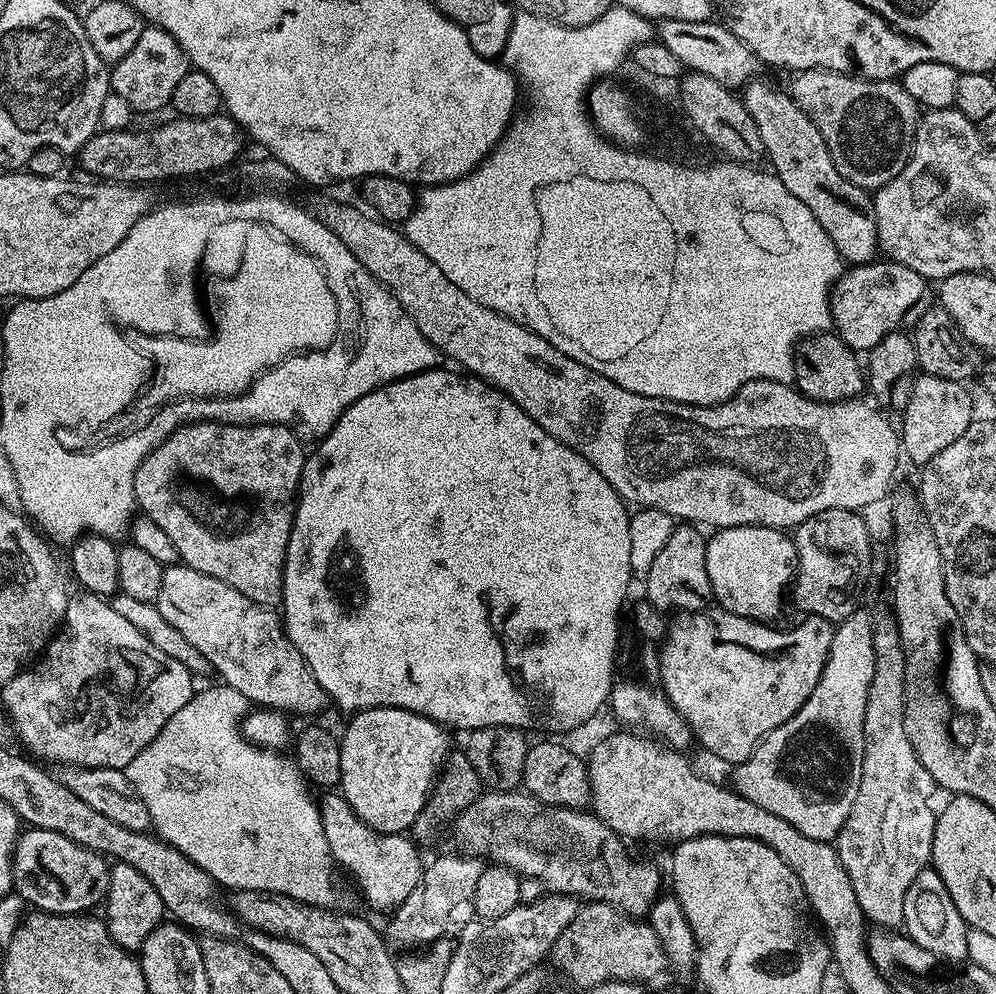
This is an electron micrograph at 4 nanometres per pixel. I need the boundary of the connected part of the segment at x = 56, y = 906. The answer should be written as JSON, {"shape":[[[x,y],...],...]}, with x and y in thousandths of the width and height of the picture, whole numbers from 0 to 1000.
{"shape":[[[31,831],[21,836],[12,855],[12,892],[15,900],[23,903],[25,910],[50,918],[54,922],[84,920],[99,910],[108,899],[108,875],[110,869],[99,857],[82,852],[78,847],[58,839],[54,835],[42,835]]]}

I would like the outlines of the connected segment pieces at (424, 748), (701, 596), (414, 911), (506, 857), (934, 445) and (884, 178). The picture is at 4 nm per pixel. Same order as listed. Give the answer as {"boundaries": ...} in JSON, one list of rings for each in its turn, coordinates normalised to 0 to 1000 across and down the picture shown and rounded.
{"boundaries":[[[[366,712],[356,717],[350,724],[353,725],[350,726],[349,733],[346,734],[345,740],[342,739],[340,741],[342,755],[342,785],[339,790],[340,796],[343,798],[346,807],[355,815],[355,819],[359,819],[359,823],[367,831],[371,831],[381,837],[409,838],[411,834],[413,834],[415,827],[420,823],[422,816],[429,811],[430,803],[434,799],[442,774],[452,759],[449,740],[451,737],[448,735],[447,729],[440,728],[438,725],[428,722],[424,718],[413,716],[407,712]]],[[[690,525],[680,526],[669,549],[665,549],[661,561],[657,561],[657,569],[653,569],[649,587],[651,587],[649,603],[658,612],[664,614],[680,612],[678,615],[683,618],[708,615],[715,604],[713,577],[709,577],[708,536],[702,530]]],[[[462,860],[466,861],[442,861],[435,869],[431,868],[427,872],[420,891],[416,891],[412,903],[408,903],[408,907],[404,907],[404,911],[393,919],[391,926],[394,927],[390,930],[388,942],[395,951],[398,949],[400,953],[406,954],[402,956],[422,956],[434,950],[437,946],[457,944],[478,922],[478,916],[476,915],[476,895],[480,891],[480,883],[484,883],[484,875],[488,872],[488,869],[481,860]]],[[[525,795],[517,797],[487,796],[456,826],[458,845],[463,854],[480,855],[487,866],[504,869],[525,883],[540,883],[551,898],[560,901],[577,901],[586,907],[615,909],[623,918],[640,924],[650,923],[654,911],[664,900],[663,877],[647,865],[634,865],[627,854],[628,846],[613,837],[597,819],[581,813],[557,813],[545,809]]],[[[931,376],[921,377],[918,392],[914,396],[914,404],[910,404],[910,408],[906,411],[908,424],[903,424],[902,427],[904,450],[907,458],[911,462],[913,459],[921,469],[932,467],[934,461],[938,461],[938,457],[946,457],[946,453],[950,453],[950,449],[955,449],[960,442],[966,441],[966,437],[970,437],[970,433],[976,428],[978,422],[976,398],[968,390],[971,389],[962,382],[951,382]]],[[[814,68],[798,73],[793,96],[821,127],[841,175],[868,191],[885,189],[910,167],[920,128],[924,126],[925,106],[910,95],[900,80],[868,80],[850,72]]]]}

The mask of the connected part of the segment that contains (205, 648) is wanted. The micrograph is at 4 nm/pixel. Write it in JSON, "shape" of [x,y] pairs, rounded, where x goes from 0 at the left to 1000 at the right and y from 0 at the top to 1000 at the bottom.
{"shape":[[[184,565],[168,568],[163,577],[163,594],[159,594],[157,613],[207,662],[210,673],[221,679],[220,683],[229,691],[239,694],[239,698],[246,700],[254,709],[272,712],[286,718],[298,716],[301,720],[313,720],[325,711],[330,711],[329,699],[319,690],[315,678],[309,673],[309,668],[303,658],[291,646],[285,636],[285,630],[280,619],[277,620],[272,611],[256,608],[247,598],[235,594],[227,586],[219,586],[219,581],[211,581],[211,577],[203,577],[199,573],[190,571]]]}

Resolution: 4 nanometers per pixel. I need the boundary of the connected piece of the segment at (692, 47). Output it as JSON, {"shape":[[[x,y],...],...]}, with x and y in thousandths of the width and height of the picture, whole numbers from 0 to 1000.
{"shape":[[[714,19],[705,22],[685,22],[684,20],[665,20],[661,24],[661,40],[669,46],[669,50],[674,50],[681,58],[681,62],[685,62],[688,69],[704,72],[713,78],[717,78],[717,82],[725,82],[730,89],[736,91],[746,90],[752,80],[760,75],[759,72],[765,68],[765,61],[753,50],[753,46],[749,46],[742,38],[735,33],[732,28],[728,28],[726,23],[718,22],[715,24]]]}

